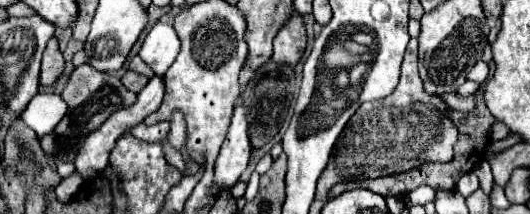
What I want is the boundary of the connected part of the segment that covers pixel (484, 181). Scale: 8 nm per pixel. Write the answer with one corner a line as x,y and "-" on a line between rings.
483,160
474,172
480,178
480,188
486,190
486,194
490,194
490,188
492,188
492,171
488,161

